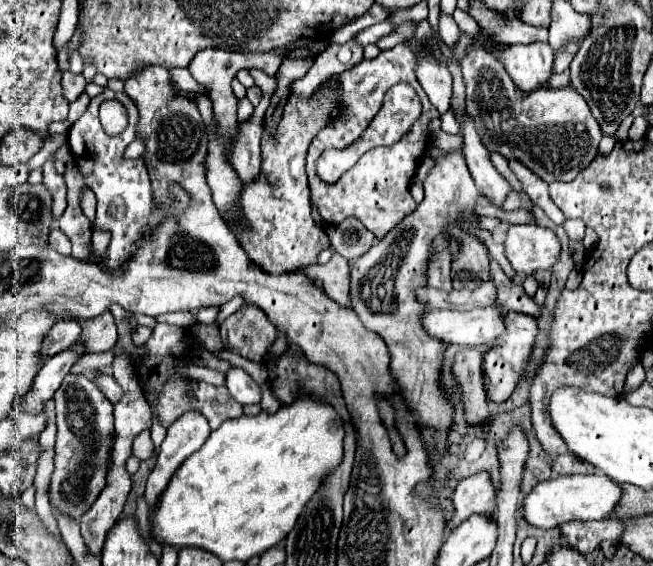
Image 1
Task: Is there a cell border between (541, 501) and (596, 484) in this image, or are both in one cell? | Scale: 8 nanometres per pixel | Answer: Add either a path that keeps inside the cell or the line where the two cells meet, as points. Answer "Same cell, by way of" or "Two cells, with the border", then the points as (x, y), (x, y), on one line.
Same cell, by way of (551, 498)

